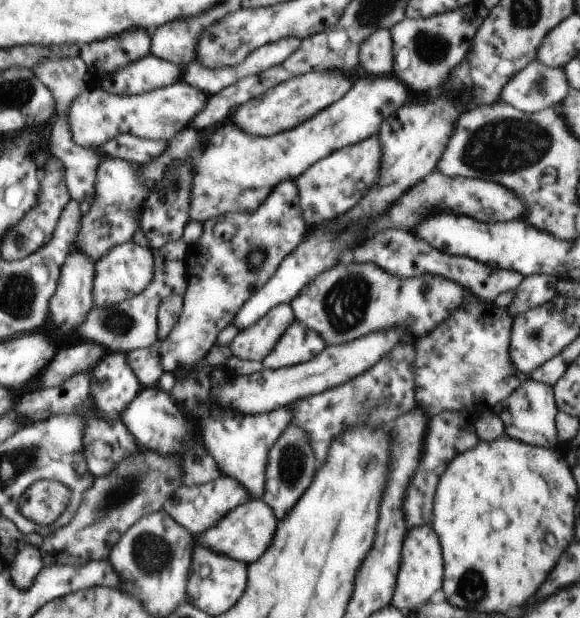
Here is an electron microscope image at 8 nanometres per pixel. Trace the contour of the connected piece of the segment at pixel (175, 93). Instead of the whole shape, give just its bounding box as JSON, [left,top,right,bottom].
[68,81,206,152]

